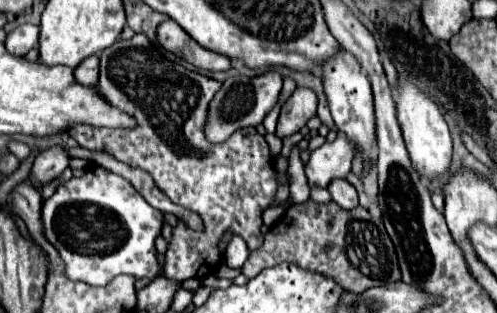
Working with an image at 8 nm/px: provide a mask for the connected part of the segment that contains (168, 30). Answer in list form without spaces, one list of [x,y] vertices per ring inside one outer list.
[[[166,19],[164,23],[160,23],[156,37],[158,37],[158,43],[166,51],[182,57],[184,61],[192,63],[198,69],[204,69],[210,73],[230,69],[232,61],[228,57],[218,55],[218,53],[208,51],[202,45],[198,45],[194,39],[190,39],[190,35],[174,19]]]

